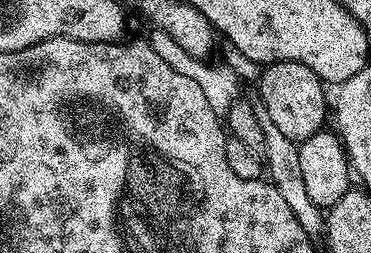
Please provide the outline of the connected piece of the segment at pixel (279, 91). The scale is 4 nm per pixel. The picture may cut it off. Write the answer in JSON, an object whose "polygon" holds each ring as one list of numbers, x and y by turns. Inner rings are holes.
{"polygon":[[293,60,267,65,260,73,258,86,258,100,266,104,267,113,286,138,299,142,310,138,310,134,318,134,325,127,324,119,330,116,330,96,324,93,324,81,310,70,310,66]]}

